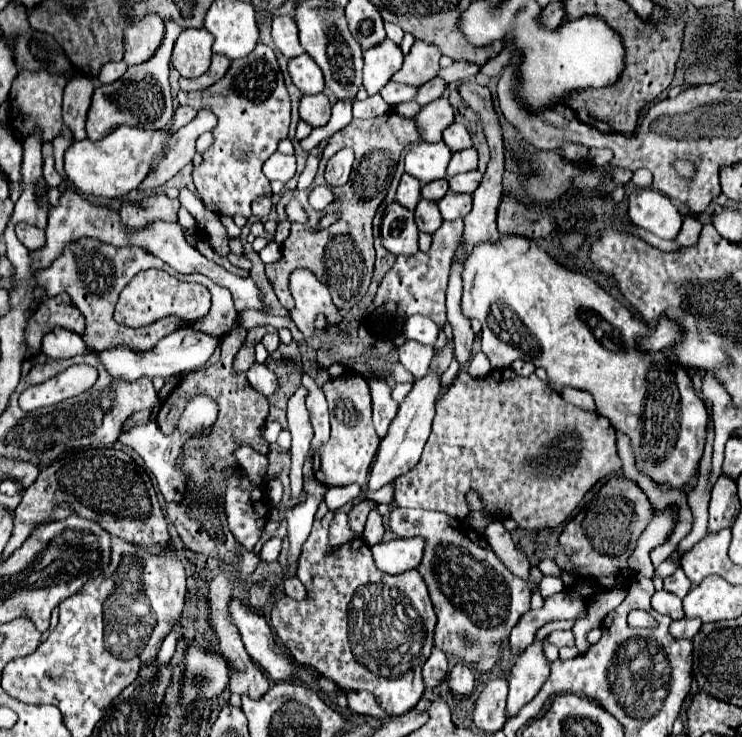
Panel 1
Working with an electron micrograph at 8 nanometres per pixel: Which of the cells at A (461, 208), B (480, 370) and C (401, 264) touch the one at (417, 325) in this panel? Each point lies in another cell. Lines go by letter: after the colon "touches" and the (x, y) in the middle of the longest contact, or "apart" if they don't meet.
A: apart
B: apart
C: touches (424, 316)

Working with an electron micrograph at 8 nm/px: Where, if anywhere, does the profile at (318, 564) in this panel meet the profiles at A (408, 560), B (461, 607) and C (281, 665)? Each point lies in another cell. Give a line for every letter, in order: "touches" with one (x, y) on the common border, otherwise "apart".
A: touches (383, 570)
B: touches (431, 603)
C: touches (285, 649)

